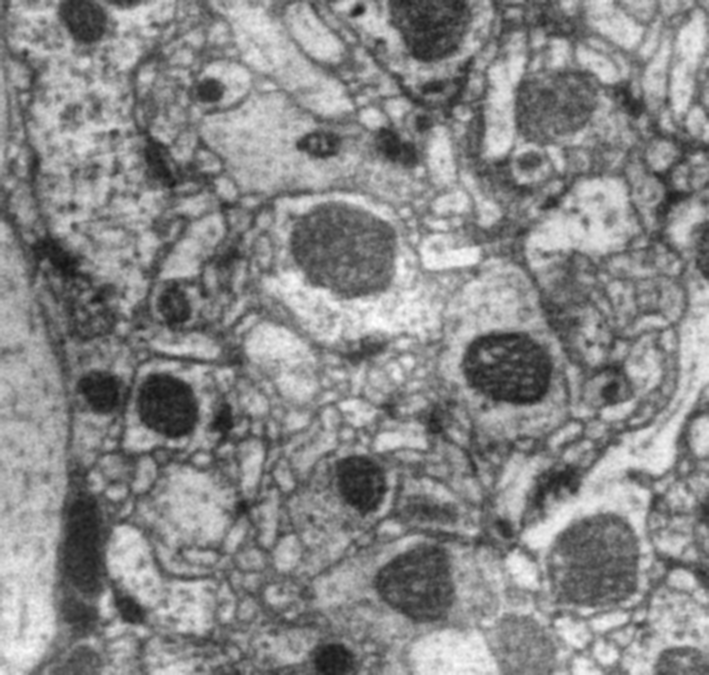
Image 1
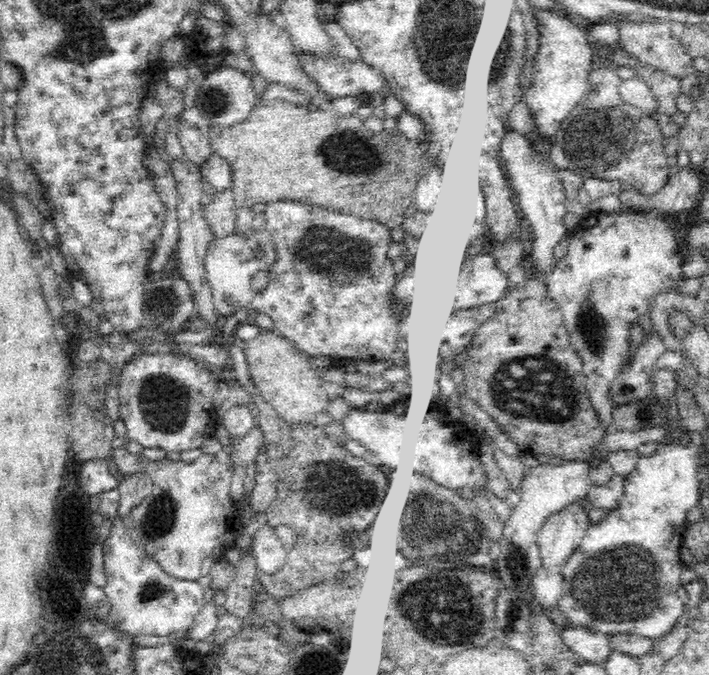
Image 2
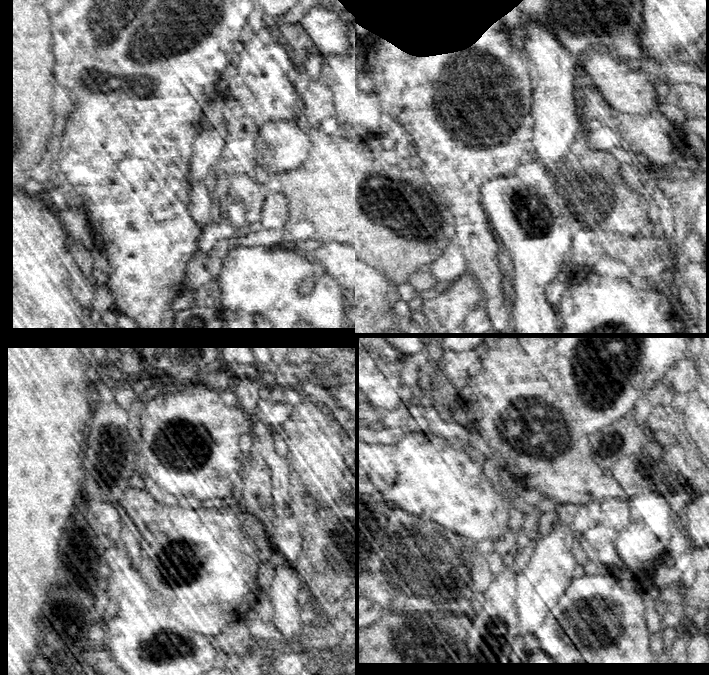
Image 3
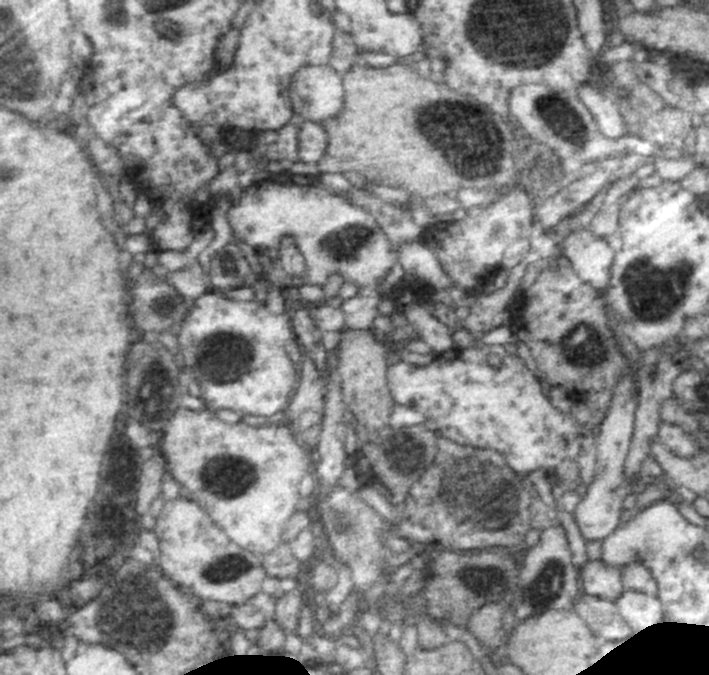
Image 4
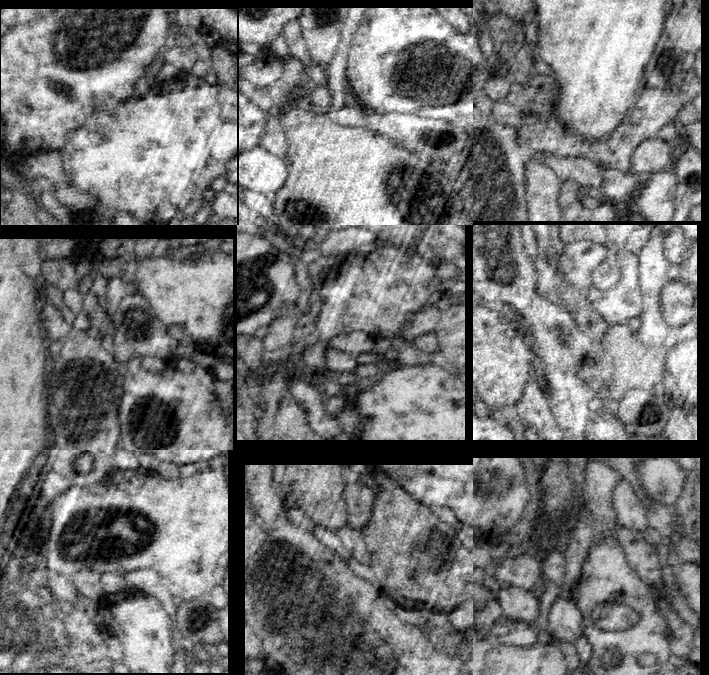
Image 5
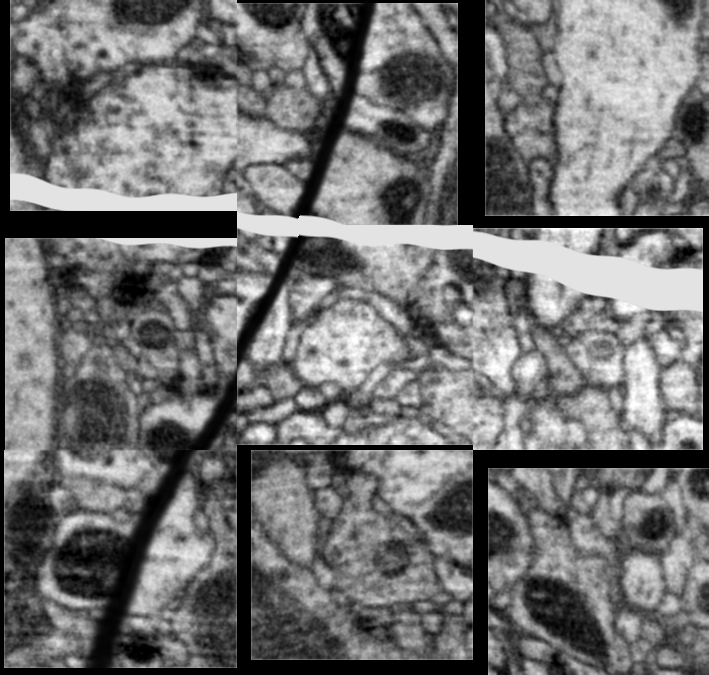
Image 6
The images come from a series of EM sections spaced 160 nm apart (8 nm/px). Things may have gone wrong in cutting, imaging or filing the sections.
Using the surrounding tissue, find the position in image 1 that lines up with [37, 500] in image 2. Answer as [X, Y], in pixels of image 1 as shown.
[38, 500]

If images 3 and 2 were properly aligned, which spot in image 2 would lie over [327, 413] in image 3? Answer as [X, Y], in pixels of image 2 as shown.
[296, 356]

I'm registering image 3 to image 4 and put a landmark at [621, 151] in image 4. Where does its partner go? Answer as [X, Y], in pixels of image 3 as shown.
[574, 242]

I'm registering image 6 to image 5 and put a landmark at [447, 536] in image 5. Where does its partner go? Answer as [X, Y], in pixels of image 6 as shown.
[413, 541]

